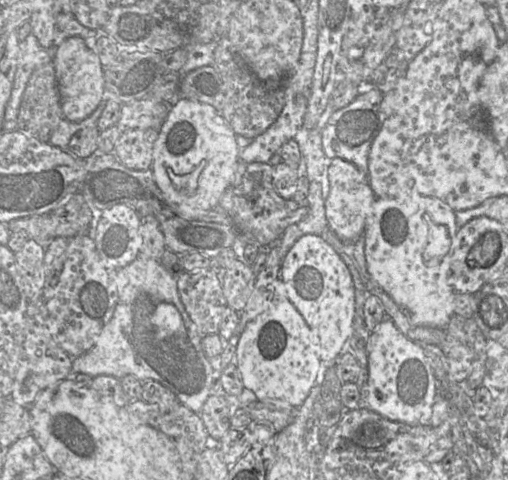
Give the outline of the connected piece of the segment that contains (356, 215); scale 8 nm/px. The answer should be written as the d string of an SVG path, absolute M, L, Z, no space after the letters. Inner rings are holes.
M333 158L328 168L329 194L325 200L325 215L330 229L345 243L353 243L364 237L367 217L376 199L368 176L354 164L341 158Z

